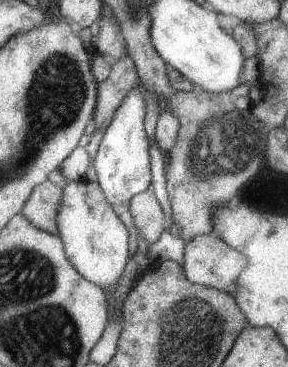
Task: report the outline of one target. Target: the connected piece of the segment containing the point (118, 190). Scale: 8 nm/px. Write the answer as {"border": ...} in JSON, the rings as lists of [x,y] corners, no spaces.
{"border":[[[138,77],[136,86],[126,94],[122,104],[118,106],[110,124],[106,127],[104,137],[100,142],[93,165],[97,172],[97,182],[103,188],[108,202],[114,207],[116,214],[131,230],[131,253],[134,255],[138,250],[140,234],[136,228],[135,219],[132,218],[131,200],[138,192],[150,188],[152,170],[150,170],[150,154],[148,154],[148,138],[144,134],[144,84]]]}

